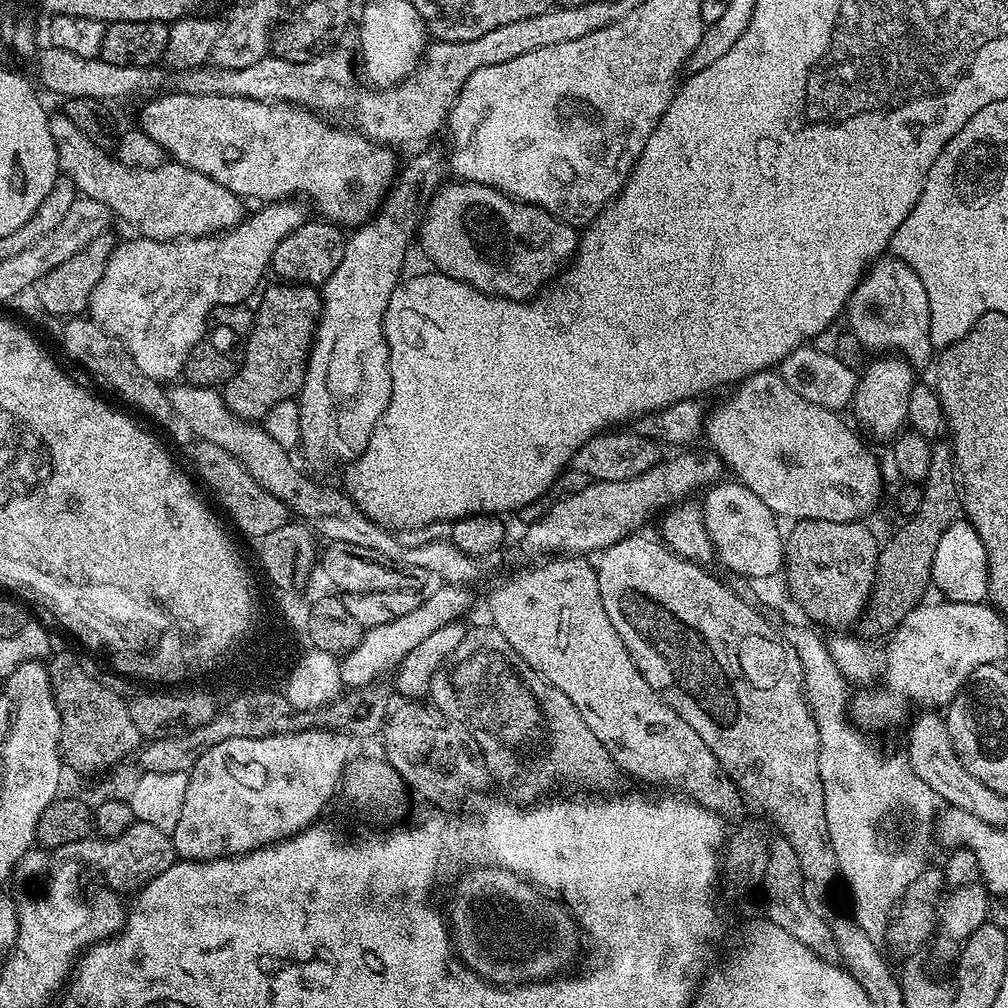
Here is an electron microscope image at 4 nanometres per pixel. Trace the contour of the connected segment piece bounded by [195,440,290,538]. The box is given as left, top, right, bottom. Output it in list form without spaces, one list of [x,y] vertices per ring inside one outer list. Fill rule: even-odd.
[[[200,440],[195,445],[196,468],[200,476],[212,487],[216,500],[228,511],[228,516],[248,536],[259,538],[278,530],[278,526],[289,523],[290,509],[274,494],[266,489],[249,474],[246,466],[242,466],[233,456],[226,454],[222,446],[214,446],[214,442]],[[197,447],[197,448],[196,448]]]

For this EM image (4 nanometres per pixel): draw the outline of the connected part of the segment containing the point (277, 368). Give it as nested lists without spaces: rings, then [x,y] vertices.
[[[275,283],[263,289],[264,297],[254,308],[252,329],[243,341],[244,361],[239,361],[235,374],[222,388],[226,406],[238,420],[263,421],[266,413],[277,407],[275,404],[291,396],[293,399],[304,385],[304,371],[320,319],[322,296],[311,284]]]

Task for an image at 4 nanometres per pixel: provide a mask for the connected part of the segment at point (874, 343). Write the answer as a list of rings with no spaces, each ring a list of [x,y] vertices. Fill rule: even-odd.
[[[883,254],[876,257],[860,277],[850,294],[846,309],[847,327],[862,342],[865,350],[876,354],[899,354],[913,366],[933,359],[930,342],[930,302],[922,278],[906,262],[896,256]]]

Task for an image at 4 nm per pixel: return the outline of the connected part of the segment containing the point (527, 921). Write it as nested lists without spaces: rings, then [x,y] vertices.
[[[492,865],[473,868],[459,884],[448,912],[459,959],[497,986],[549,979],[567,969],[576,954],[579,934],[569,911],[535,903],[535,891],[517,873]]]

